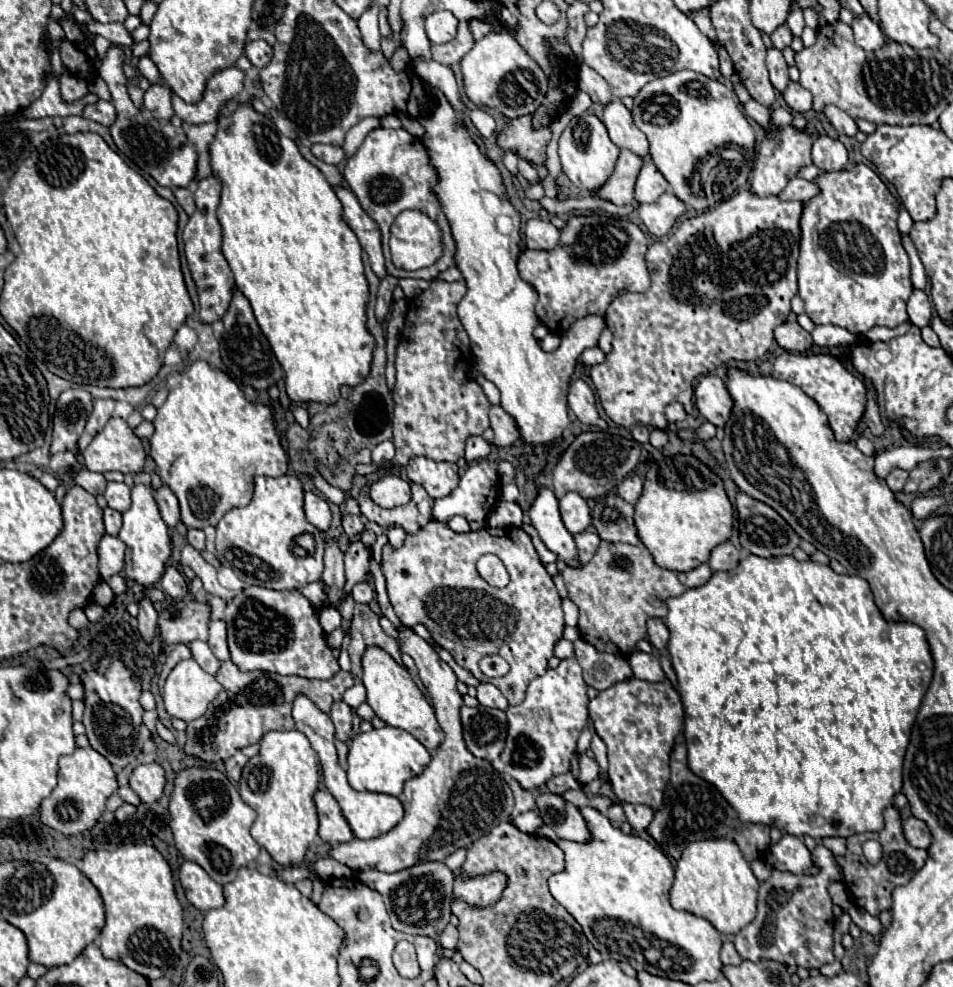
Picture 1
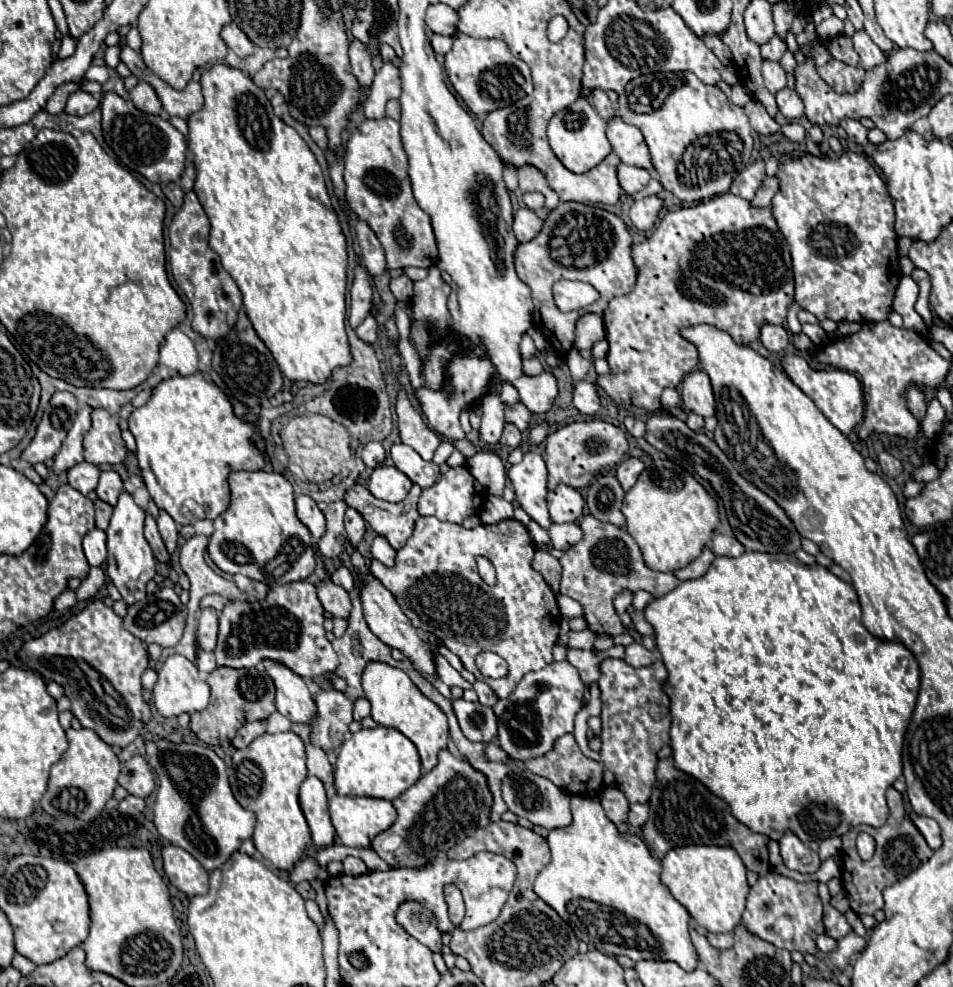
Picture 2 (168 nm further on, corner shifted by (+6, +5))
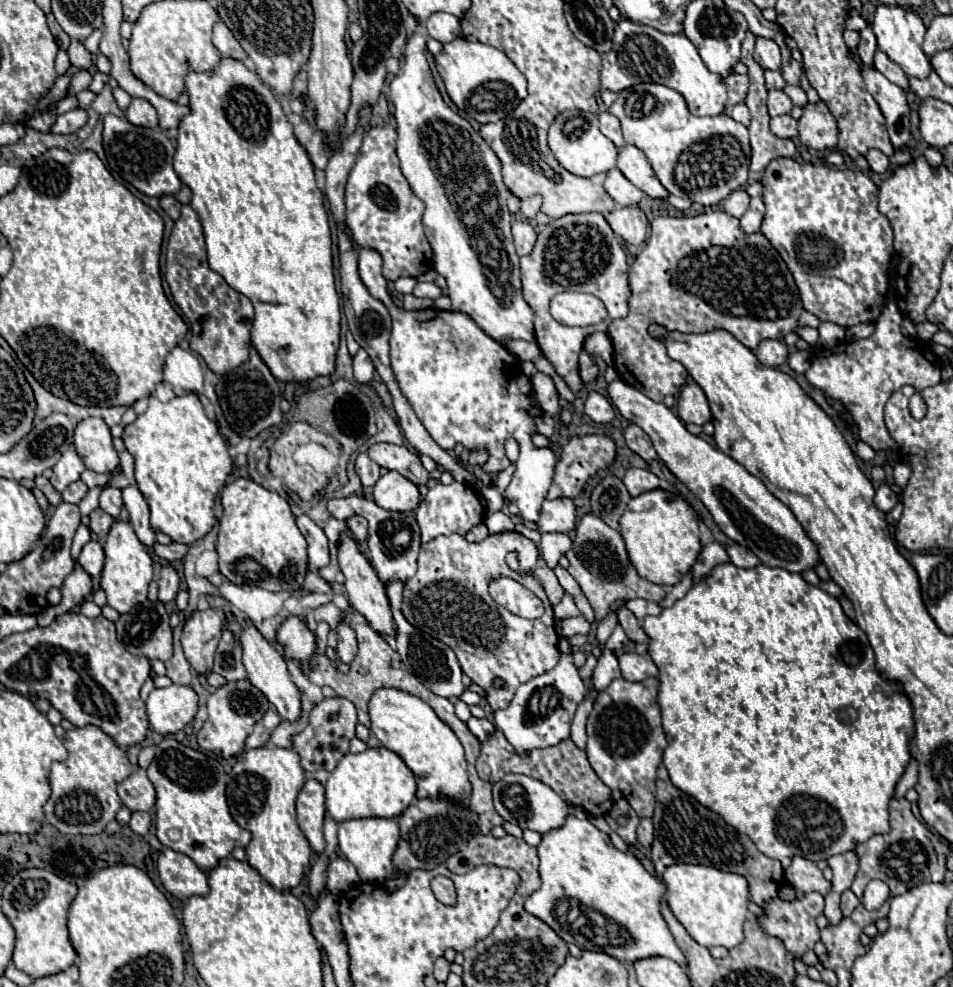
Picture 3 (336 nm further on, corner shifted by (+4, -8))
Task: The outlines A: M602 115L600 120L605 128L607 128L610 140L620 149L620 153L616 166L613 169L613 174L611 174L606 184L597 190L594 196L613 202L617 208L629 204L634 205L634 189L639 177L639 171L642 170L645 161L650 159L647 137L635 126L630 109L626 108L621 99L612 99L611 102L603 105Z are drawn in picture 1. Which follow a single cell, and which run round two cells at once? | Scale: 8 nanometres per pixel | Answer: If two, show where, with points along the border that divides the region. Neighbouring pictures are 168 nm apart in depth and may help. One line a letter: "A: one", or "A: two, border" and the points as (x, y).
A: two, border (620, 149), (630, 149), (638, 153), (645, 160)

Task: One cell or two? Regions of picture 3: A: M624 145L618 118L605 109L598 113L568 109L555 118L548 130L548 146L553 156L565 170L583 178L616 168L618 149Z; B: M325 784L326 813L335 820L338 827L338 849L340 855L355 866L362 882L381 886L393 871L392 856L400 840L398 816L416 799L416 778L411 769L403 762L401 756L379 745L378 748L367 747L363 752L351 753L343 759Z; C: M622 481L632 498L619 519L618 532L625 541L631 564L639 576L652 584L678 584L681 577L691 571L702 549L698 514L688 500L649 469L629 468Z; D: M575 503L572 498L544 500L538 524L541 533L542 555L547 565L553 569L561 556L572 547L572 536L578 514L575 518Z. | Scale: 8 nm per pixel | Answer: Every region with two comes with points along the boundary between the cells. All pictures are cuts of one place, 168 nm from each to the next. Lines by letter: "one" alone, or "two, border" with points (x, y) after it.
A: two, border (596, 113), (600, 131), (617, 149)
B: two, border (396, 818), (379, 816), (353, 817), (337, 822)
C: two, border (670, 489), (656, 487), (643, 491), (632, 498)
D: two, border (541, 533), (561, 532), (570, 534)

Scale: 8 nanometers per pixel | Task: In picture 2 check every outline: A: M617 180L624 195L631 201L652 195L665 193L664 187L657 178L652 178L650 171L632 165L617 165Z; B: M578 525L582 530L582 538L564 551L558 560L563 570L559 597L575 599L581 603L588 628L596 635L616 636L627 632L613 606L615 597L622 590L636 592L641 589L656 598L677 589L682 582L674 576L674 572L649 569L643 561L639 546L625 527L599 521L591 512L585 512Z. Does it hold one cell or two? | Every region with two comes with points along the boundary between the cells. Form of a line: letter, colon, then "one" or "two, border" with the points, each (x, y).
A: two, border (651, 177), (641, 190), (626, 196)
B: one

